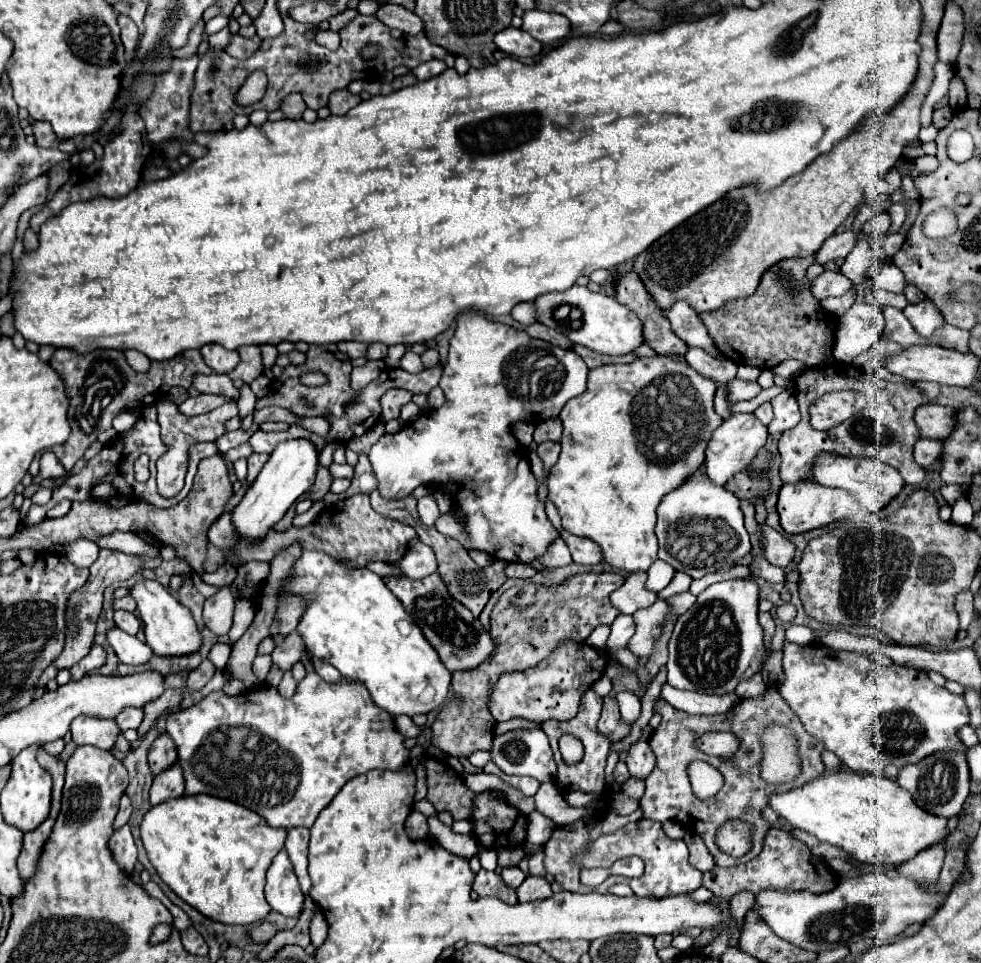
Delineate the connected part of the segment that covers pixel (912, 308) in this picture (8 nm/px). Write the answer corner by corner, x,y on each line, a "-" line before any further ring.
925,298
917,304
907,304
903,308
903,312
909,318
911,326
915,328
915,332
921,334
923,338
931,338
935,330
945,326
945,318
943,318
941,308
929,298

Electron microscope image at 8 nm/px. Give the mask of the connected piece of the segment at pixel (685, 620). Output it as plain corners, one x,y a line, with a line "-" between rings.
733,578
711,584
697,602
675,622
669,640
667,682
679,690
729,694
741,680
749,680
763,668
763,628
757,622
759,588
753,580

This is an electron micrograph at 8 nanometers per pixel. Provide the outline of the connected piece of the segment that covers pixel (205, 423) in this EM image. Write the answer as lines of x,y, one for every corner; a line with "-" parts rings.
163,398
157,404
157,412
159,412
159,424
161,424
161,439
167,446
167,452
157,460
157,486
163,496
175,496
183,488
183,480
187,474
187,462
189,462
187,460
189,448
199,442
215,442
219,436
223,436
223,432
225,432
223,422
237,416
237,406
235,406
235,402
227,402
207,414
191,418
191,416
181,414
179,406
175,402

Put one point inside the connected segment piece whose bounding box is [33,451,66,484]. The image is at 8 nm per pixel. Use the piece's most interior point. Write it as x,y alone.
50,467

